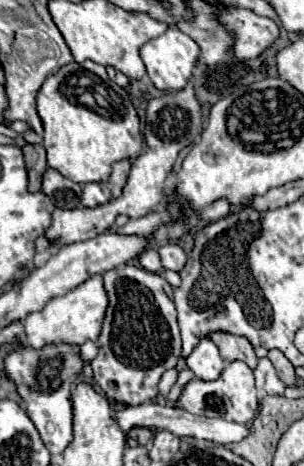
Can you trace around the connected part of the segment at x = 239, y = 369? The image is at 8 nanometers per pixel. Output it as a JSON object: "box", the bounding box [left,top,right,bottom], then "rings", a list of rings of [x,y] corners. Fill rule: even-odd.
{"box":[177,362,259,424],"rings":[[[231,362],[223,370],[221,378],[215,382],[203,382],[193,378],[185,390],[181,392],[177,404],[179,408],[195,414],[195,416],[207,416],[207,418],[225,418],[231,422],[247,424],[255,418],[259,412],[259,398],[257,398],[257,388],[255,388],[255,378],[253,372],[245,362]]]}

